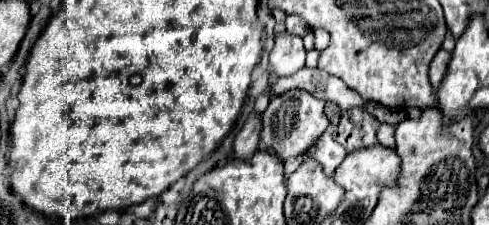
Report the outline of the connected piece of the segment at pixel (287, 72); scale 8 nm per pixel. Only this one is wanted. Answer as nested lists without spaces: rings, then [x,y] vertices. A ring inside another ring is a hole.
[[[280,35],[278,39],[284,43],[274,45],[270,53],[270,71],[276,77],[290,77],[300,67],[304,67],[306,49],[300,43],[294,43],[296,39],[292,35]]]

